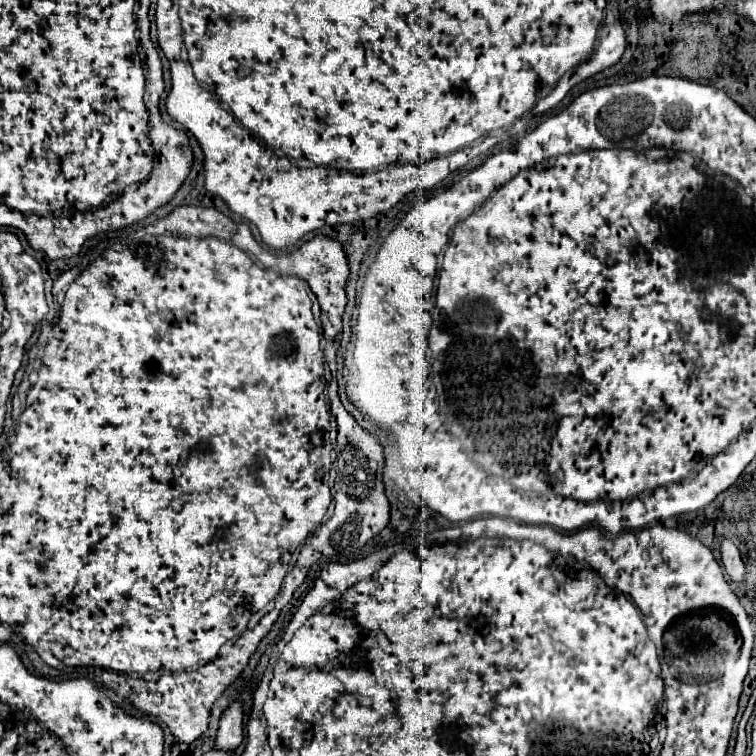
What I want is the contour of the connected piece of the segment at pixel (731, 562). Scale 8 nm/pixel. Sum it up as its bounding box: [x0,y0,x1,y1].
[722,540,744,582]

